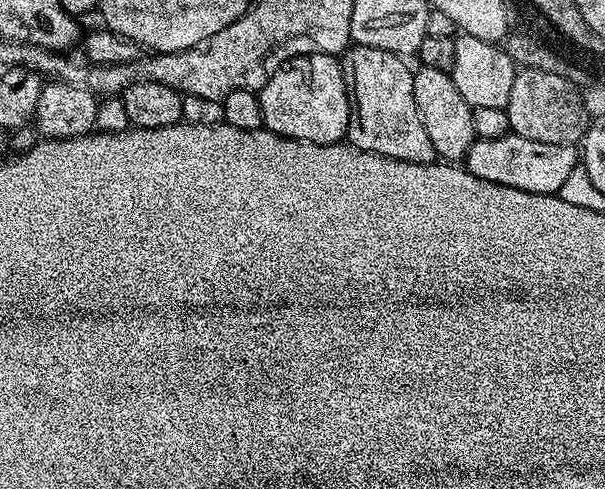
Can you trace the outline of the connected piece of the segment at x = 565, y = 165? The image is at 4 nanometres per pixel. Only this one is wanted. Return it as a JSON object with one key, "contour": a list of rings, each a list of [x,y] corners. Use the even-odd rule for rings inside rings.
{"contour":[[[509,134],[489,140],[476,139],[468,151],[466,167],[470,174],[495,184],[514,186],[534,194],[556,194],[562,182],[566,182],[570,170],[578,167],[578,152],[572,146],[551,145],[550,142],[530,141]]]}

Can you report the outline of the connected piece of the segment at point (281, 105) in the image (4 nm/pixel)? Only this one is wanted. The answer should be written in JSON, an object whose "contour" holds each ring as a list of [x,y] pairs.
{"contour":[[[306,52],[293,54],[287,60],[281,60],[271,69],[268,81],[259,89],[258,95],[264,127],[274,134],[311,144],[339,144],[347,137],[352,106],[348,102],[344,65],[335,56],[327,56],[321,52]]]}

